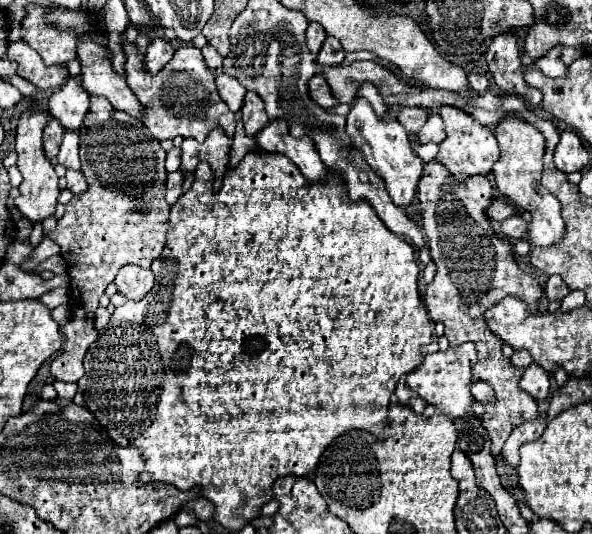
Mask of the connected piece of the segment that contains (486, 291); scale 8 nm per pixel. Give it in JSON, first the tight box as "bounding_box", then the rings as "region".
{"bounding_box":[418,162,540,454],"region":[[[428,162],[418,184],[418,202],[422,208],[422,230],[428,236],[430,256],[436,264],[436,276],[426,290],[426,310],[434,322],[446,326],[446,338],[450,346],[474,342],[478,350],[478,362],[472,368],[474,380],[484,380],[496,390],[496,402],[486,404],[482,424],[492,440],[490,452],[500,454],[510,432],[522,422],[536,420],[536,400],[518,386],[522,376],[520,368],[514,368],[502,354],[502,340],[490,332],[484,322],[484,312],[498,304],[504,296],[516,296],[536,310],[540,306],[540,284],[522,272],[514,260],[512,246],[492,232],[492,222],[484,214],[494,200],[494,188],[486,176],[470,176],[464,184],[458,184],[448,170],[438,162]]]}

